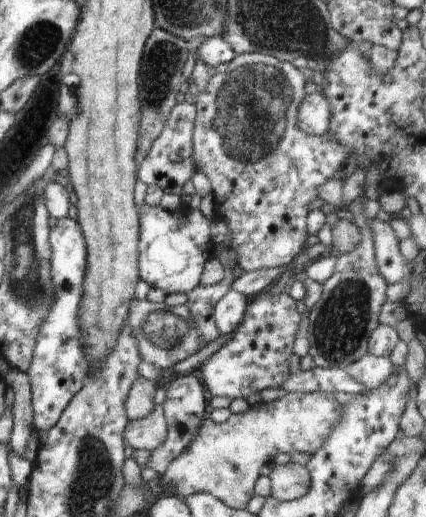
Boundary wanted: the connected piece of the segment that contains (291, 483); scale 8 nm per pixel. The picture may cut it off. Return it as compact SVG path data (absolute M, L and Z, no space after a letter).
M292 463L275 466L269 474L270 496L277 501L292 501L301 498L310 487L307 466Z

